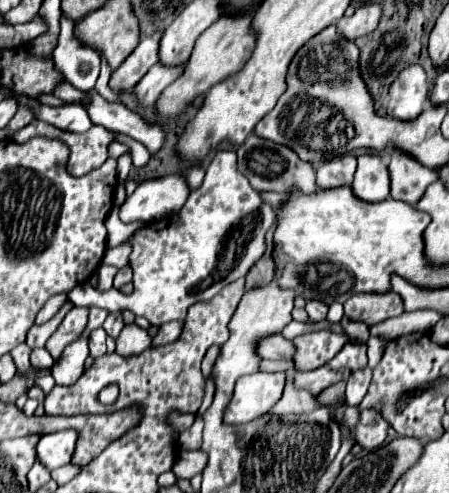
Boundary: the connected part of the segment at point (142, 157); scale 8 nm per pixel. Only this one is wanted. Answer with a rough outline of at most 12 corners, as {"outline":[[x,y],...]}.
{"outline":[[116,133],[130,147],[134,169],[146,167],[150,153],[142,143]]}

